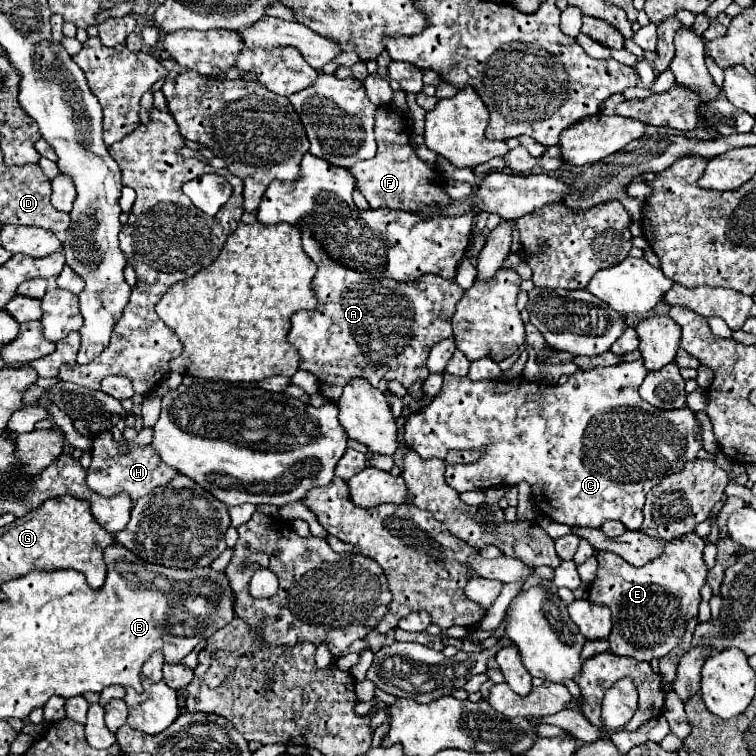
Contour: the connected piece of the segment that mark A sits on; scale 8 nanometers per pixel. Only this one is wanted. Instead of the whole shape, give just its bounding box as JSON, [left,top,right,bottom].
[287,226,463,402]

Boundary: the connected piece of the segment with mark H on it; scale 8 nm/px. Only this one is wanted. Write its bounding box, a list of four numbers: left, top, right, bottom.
[87,430,175,500]

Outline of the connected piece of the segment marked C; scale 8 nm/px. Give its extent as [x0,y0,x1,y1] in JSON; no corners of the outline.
[405,360,703,530]

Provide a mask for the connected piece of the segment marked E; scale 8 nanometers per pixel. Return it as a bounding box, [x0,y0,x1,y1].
[589,532,707,662]

